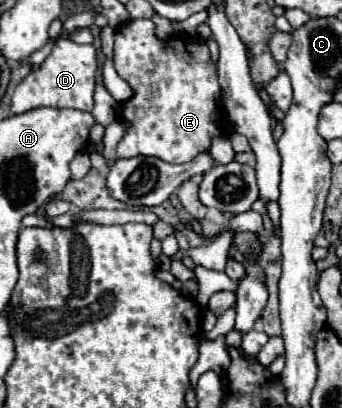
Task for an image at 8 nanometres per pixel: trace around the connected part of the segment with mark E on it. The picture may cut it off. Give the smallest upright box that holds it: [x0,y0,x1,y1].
[114,19,224,163]

